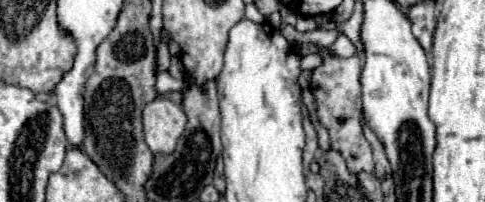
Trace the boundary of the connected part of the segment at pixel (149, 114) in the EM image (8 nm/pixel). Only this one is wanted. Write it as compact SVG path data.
M155 98L143 108L143 132L151 152L171 154L185 130L187 116L167 98Z

